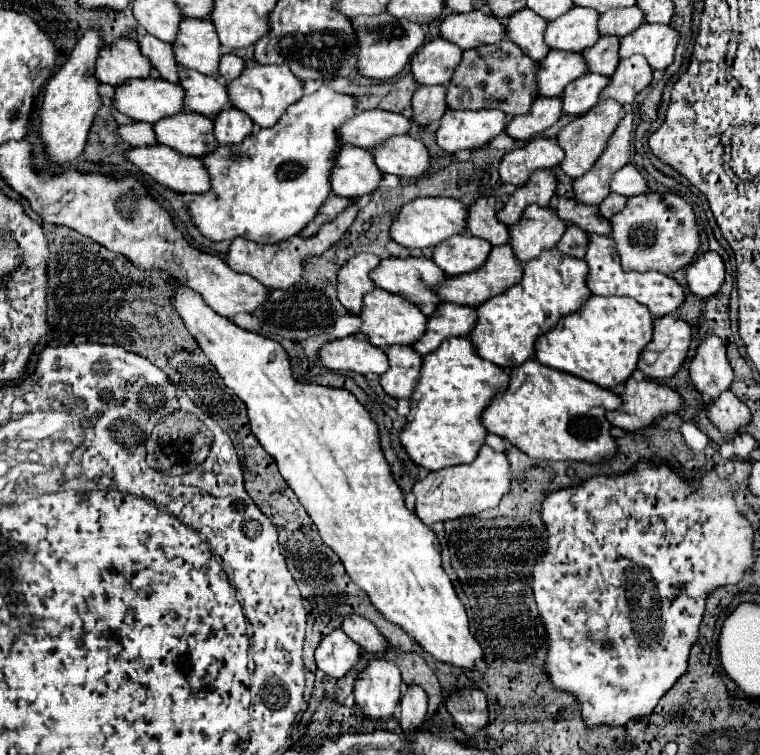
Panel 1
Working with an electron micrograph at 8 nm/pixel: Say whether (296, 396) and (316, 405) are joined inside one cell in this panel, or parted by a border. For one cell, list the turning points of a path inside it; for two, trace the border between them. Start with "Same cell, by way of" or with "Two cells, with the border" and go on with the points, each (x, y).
Same cell, by way of (305, 404)

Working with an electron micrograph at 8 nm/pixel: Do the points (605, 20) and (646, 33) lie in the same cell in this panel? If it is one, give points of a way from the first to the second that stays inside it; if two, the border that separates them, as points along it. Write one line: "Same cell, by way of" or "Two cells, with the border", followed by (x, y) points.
Two cells, with the border (620, 39), (637, 30), (644, 22)

